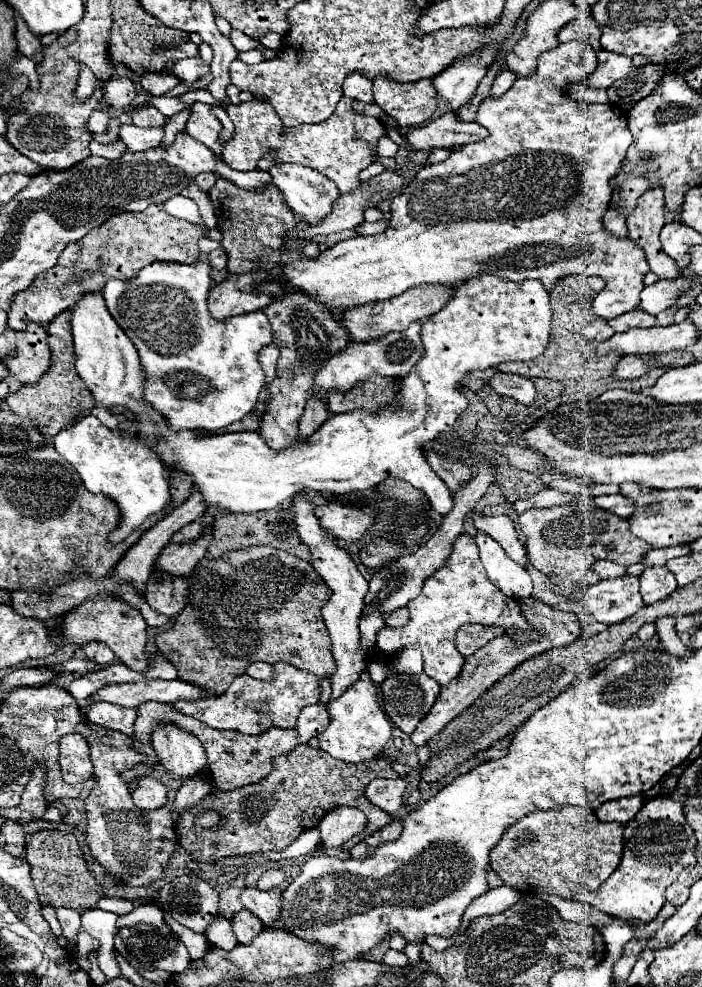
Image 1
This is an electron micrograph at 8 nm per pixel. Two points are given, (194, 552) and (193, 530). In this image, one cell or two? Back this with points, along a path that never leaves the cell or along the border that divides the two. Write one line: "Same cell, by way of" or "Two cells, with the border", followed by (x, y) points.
Two cells, with the border (170, 542), (181, 544), (182, 542), (190, 542), (190, 540), (197, 540), (203, 534), (204, 531)

